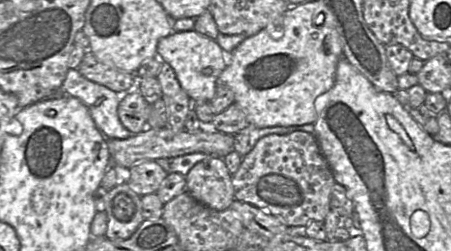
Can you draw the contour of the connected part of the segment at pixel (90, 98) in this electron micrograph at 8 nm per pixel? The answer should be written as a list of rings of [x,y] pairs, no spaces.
[[[78,69],[68,70],[61,90],[65,95],[75,97],[86,105],[95,125],[107,139],[125,139],[134,135],[122,125],[118,117],[118,105],[121,100],[120,94],[86,79],[80,74]]]

